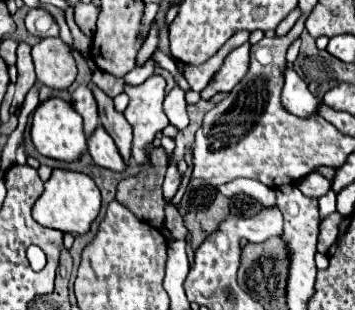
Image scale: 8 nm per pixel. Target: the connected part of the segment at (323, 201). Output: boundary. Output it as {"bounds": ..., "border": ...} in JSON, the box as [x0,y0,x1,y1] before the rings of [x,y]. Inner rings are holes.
{"bounds":[319,190,335,218],"border":[[[329,190],[323,198],[319,198],[319,218],[327,218],[331,212],[335,212],[335,192]]]}

